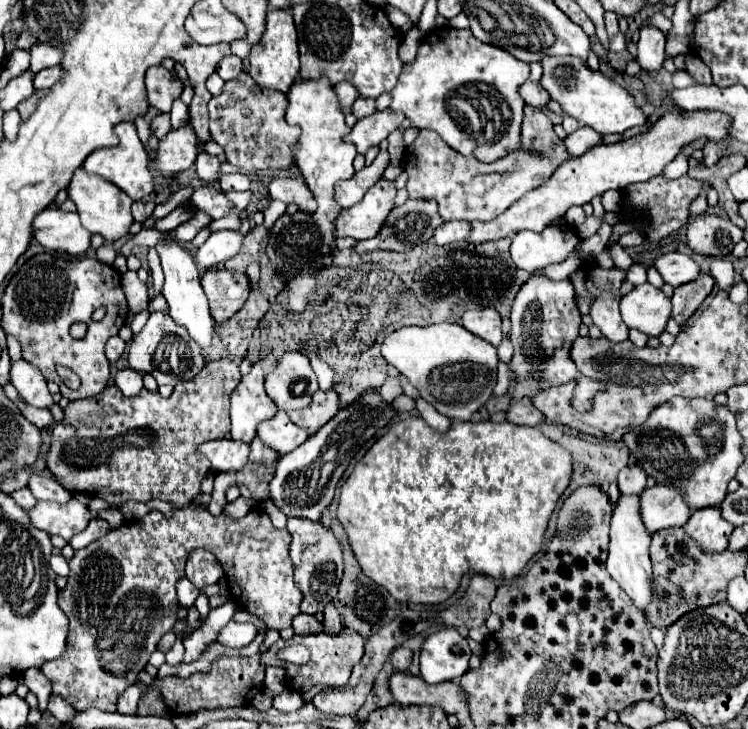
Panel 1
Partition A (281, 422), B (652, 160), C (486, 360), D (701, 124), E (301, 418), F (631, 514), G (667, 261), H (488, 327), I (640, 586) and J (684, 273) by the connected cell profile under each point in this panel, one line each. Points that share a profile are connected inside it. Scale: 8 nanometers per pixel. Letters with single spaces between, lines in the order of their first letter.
A
B D
C
E
F I
G J
H

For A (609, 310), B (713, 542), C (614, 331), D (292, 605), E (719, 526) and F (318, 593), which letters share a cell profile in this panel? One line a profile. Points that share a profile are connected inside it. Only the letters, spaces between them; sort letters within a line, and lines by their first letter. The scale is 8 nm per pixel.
A C
B E
D
F

